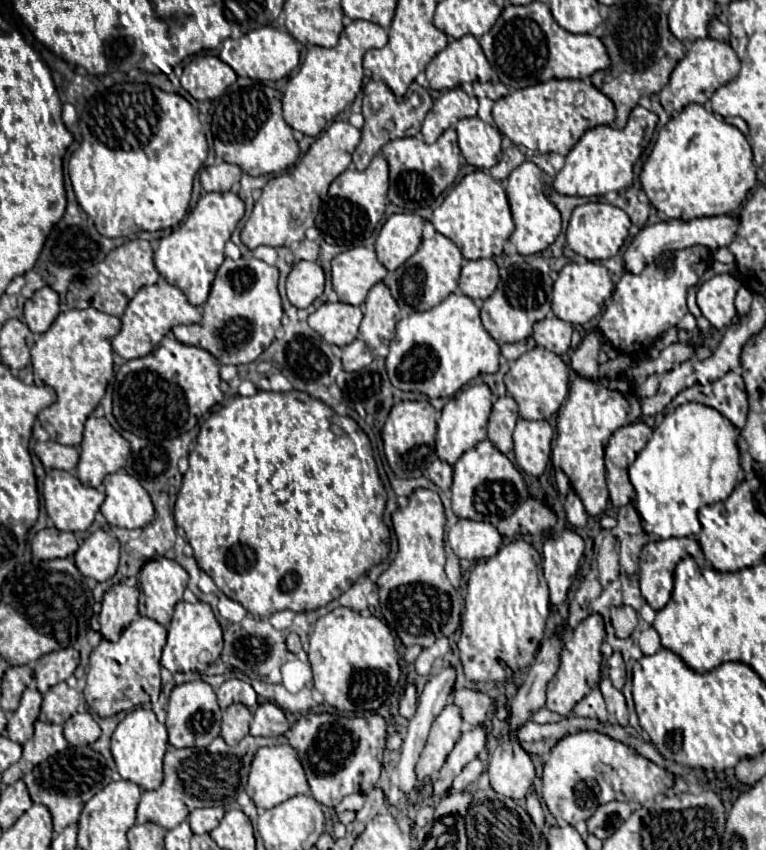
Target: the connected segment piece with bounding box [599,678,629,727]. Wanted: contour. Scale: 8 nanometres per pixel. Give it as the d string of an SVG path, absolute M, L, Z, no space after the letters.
M609 678L600 681L599 689L604 697L608 711L608 722L612 725L629 725L629 713L624 695L613 687Z

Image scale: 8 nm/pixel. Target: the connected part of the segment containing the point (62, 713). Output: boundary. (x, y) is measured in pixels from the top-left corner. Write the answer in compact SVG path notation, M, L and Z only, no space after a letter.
M73 674L67 681L57 683L43 695L41 703L41 721L49 723L65 723L71 715L77 713L79 707L79 693L71 689L67 683L80 683Z

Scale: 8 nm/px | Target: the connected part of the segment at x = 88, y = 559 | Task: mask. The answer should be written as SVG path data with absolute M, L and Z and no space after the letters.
M103 529L91 533L75 553L75 565L83 577L107 581L115 575L119 563L119 541Z

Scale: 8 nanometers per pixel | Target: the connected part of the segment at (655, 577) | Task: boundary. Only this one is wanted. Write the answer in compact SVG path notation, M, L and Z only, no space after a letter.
M671 537L671 539L651 541L641 549L641 555L639 555L640 591L645 601L655 611L663 609L667 601L671 599L675 565L687 555L696 557L700 553L699 543L689 537Z

